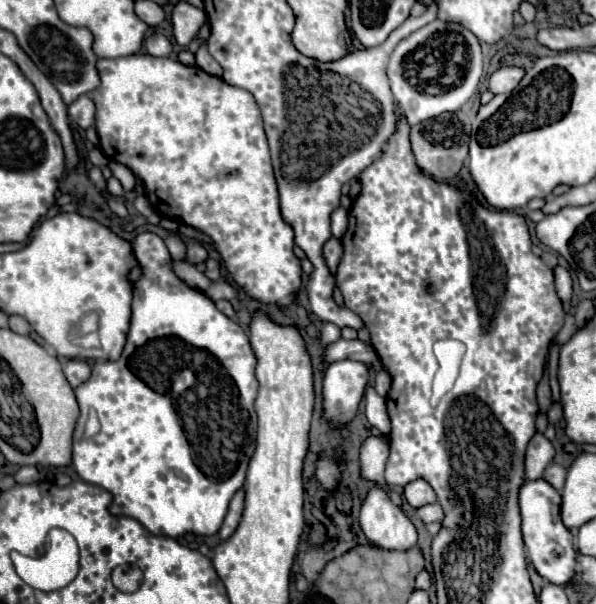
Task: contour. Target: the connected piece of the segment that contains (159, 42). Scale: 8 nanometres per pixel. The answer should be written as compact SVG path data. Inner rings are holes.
M161 33L149 35L144 43L149 55L155 55L155 57L167 57L167 55L171 55L171 43Z

